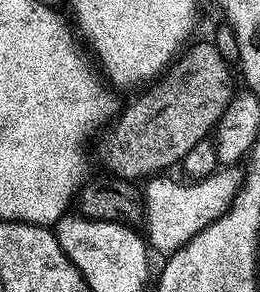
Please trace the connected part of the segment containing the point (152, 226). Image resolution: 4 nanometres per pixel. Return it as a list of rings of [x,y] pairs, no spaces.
[[[155,175],[145,182],[144,233],[148,238],[149,248],[155,254],[175,253],[210,222],[210,209],[206,209],[206,177],[199,177],[190,183],[191,185],[185,185],[182,181],[173,181],[170,175]]]

